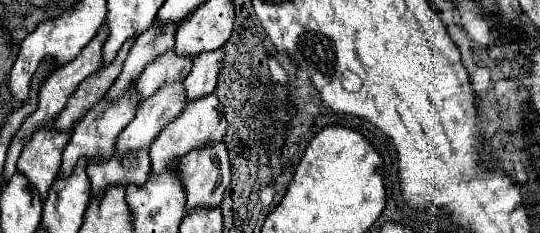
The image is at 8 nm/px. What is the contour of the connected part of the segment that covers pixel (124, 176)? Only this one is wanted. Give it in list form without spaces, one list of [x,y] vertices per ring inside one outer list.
[[[133,153],[133,157],[125,157],[125,161],[117,161],[117,157],[109,157],[109,161],[101,161],[101,165],[87,165],[87,175],[91,179],[93,197],[101,195],[111,185],[143,185],[149,177],[149,153]]]

